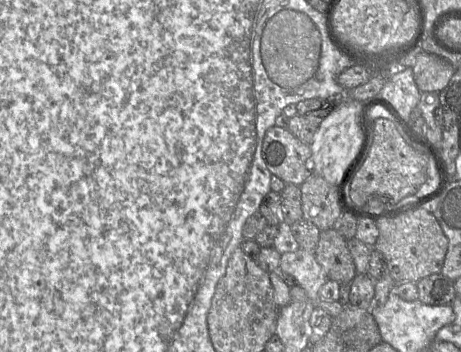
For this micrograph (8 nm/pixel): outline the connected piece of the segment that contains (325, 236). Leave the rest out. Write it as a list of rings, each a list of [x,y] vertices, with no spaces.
[[[334,228],[320,232],[314,255],[330,280],[350,284],[357,275],[347,240]]]

